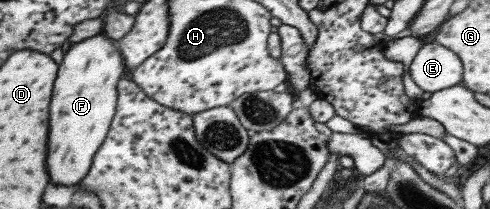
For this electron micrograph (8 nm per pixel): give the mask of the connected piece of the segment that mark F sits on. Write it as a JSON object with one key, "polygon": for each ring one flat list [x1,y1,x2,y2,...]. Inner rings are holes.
{"polygon":[[102,33,70,44,63,53,48,107,46,171,50,183,72,187,86,175,115,112,116,84,126,75,116,41,106,38]]}

